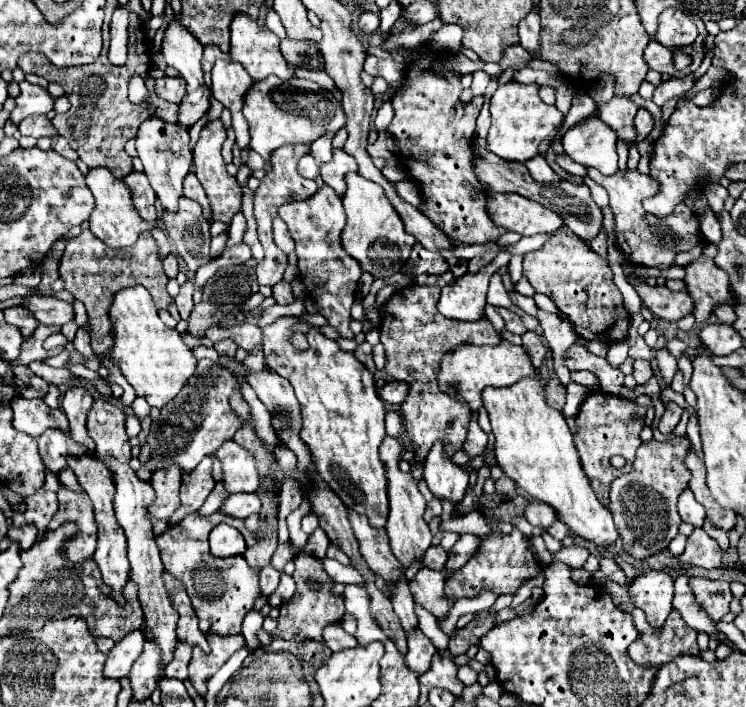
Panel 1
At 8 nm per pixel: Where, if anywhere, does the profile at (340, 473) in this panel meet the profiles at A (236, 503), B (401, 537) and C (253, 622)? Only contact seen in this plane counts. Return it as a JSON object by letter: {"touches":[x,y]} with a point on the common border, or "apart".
{"A":"apart","B":{"touches":[387,480]},"C":"apart"}

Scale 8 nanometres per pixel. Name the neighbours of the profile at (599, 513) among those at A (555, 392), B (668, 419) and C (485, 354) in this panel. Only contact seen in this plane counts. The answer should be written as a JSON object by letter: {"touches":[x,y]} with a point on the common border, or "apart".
{"A":{"touches":[545,399]},"B":"apart","C":{"touches":[504,386]}}

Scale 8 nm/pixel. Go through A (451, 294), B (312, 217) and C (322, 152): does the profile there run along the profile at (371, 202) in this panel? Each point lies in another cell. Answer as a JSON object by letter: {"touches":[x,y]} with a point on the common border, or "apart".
{"A":"apart","B":{"touches":[340,237]},"C":"apart"}

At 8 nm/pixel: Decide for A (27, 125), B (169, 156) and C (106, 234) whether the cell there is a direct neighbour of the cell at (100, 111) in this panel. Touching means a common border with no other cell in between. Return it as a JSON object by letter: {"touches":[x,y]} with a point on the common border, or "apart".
{"A":{"touches":[54,127]},"B":{"touches":[139,125]},"C":{"touches":[109,170]}}

